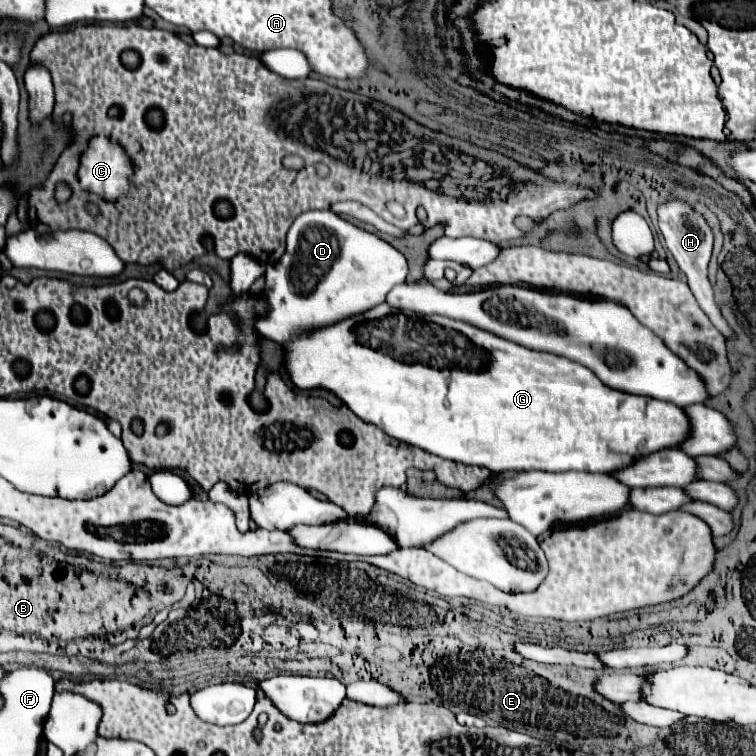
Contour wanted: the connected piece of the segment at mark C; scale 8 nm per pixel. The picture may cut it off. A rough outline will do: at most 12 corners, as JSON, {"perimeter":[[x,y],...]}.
{"perimeter":[[90,140],[78,170],[86,190],[126,196],[132,164],[116,142]]}

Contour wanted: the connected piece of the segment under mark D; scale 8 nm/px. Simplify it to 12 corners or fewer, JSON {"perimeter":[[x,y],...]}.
{"perimeter":[[304,212],[266,268],[274,342],[382,304],[406,258]]}

